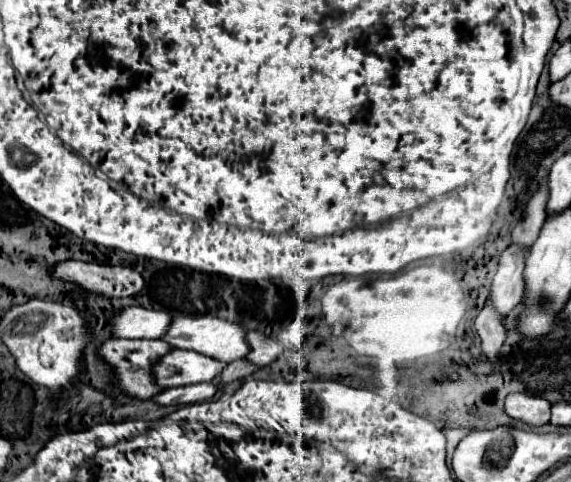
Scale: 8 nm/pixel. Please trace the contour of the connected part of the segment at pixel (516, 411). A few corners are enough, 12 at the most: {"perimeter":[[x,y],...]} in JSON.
{"perimeter":[[511,393],[505,413],[531,427],[549,423],[551,403]]}

